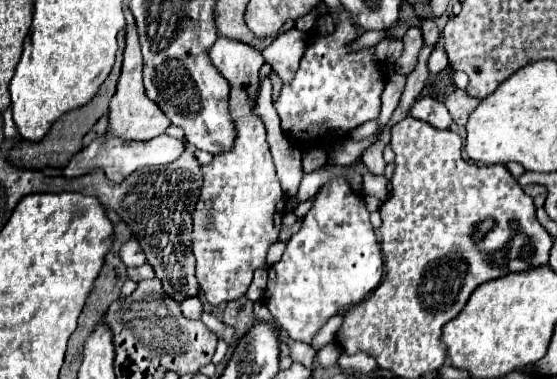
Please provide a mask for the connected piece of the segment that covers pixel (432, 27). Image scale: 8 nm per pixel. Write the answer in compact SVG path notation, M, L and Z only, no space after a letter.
M420 17L422 19L422 25L420 25L420 31L422 31L422 37L424 37L424 43L426 45L436 45L438 39L440 39L440 33L438 33L438 27L432 19L426 19L426 17Z

